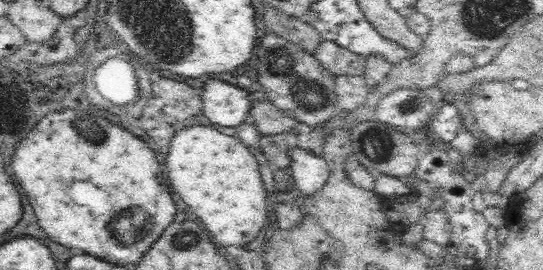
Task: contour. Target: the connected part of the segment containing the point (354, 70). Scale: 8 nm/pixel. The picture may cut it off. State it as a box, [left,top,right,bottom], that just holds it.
[316,40,367,75]

